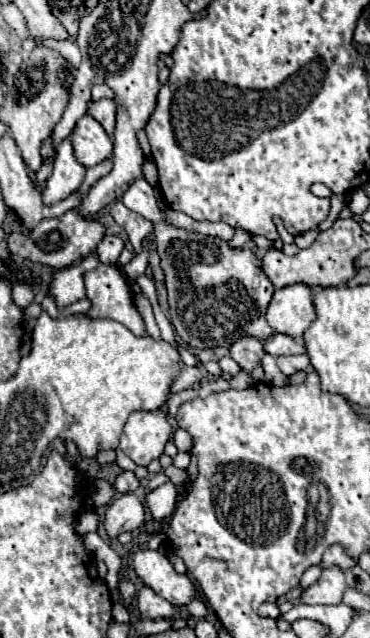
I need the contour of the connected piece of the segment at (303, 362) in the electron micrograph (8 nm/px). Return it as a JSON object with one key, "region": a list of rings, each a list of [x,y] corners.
{"region":[[[299,354],[299,356],[281,356],[277,358],[277,366],[281,368],[281,372],[285,376],[291,376],[299,370],[305,370],[309,366],[309,356],[307,354]]]}

